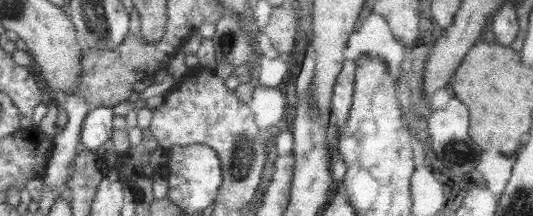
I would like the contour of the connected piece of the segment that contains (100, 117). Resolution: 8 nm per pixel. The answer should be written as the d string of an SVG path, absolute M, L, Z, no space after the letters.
M109 107L90 109L84 118L81 129L81 145L88 150L98 150L111 139L114 112Z

